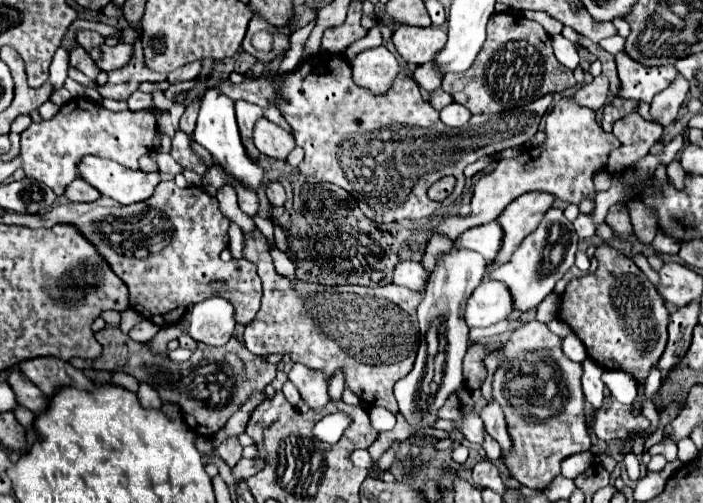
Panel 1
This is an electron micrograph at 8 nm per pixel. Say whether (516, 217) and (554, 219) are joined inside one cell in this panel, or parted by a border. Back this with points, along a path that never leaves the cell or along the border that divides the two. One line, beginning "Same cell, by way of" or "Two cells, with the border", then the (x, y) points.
Two cells, with the border (490, 278), (494, 269), (510, 261), (510, 257), (518, 249), (520, 243), (532, 231), (538, 228), (546, 211), (553, 207)

